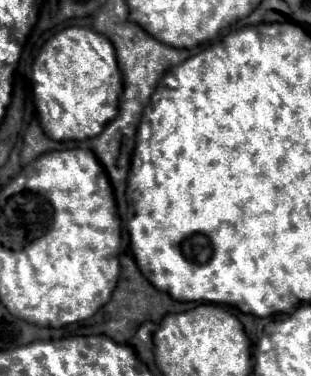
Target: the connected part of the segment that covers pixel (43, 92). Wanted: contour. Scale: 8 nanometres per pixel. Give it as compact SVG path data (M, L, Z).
M69 26L45 42L33 62L33 92L39 122L53 140L85 140L101 134L107 122L117 116L119 96L123 92L123 78L117 68L113 44L99 32L81 26Z

